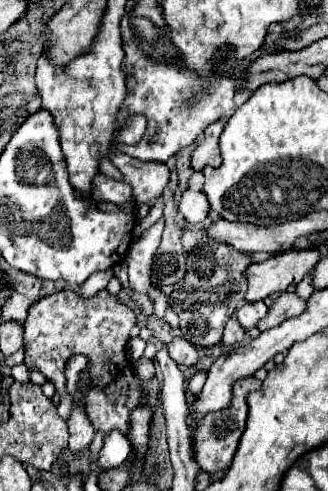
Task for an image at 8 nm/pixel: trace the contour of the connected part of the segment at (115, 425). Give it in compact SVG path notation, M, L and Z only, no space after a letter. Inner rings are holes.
M62 290L32 304L24 322L24 364L30 370L42 372L56 386L56 394L60 396L58 414L64 420L70 418L70 412L76 406L82 406L96 432L108 436L112 430L118 430L130 438L130 416L134 408L146 406L154 416L158 410L160 380L156 376L150 380L140 380L130 358L126 356L126 344L134 326L134 310L118 302L118 298L108 290L100 290L92 298L82 298L74 290ZM72 354L84 354L90 362L90 368L82 372L78 400L70 398L64 378L64 364Z

